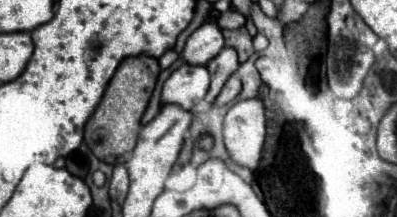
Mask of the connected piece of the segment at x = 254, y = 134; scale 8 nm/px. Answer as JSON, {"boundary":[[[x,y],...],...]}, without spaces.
{"boundary":[[[259,99],[237,101],[225,115],[223,135],[231,159],[249,171],[257,171],[265,141],[263,103]]]}

